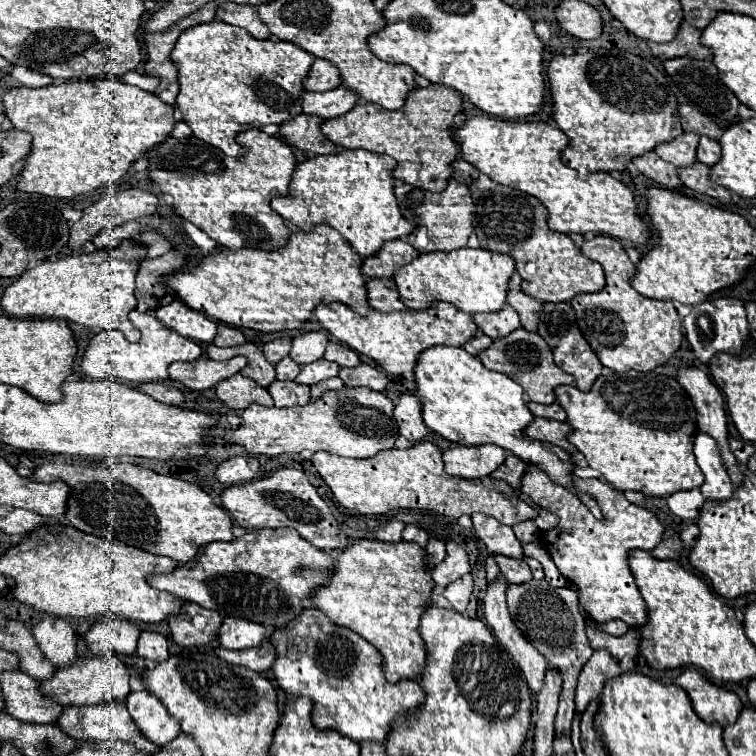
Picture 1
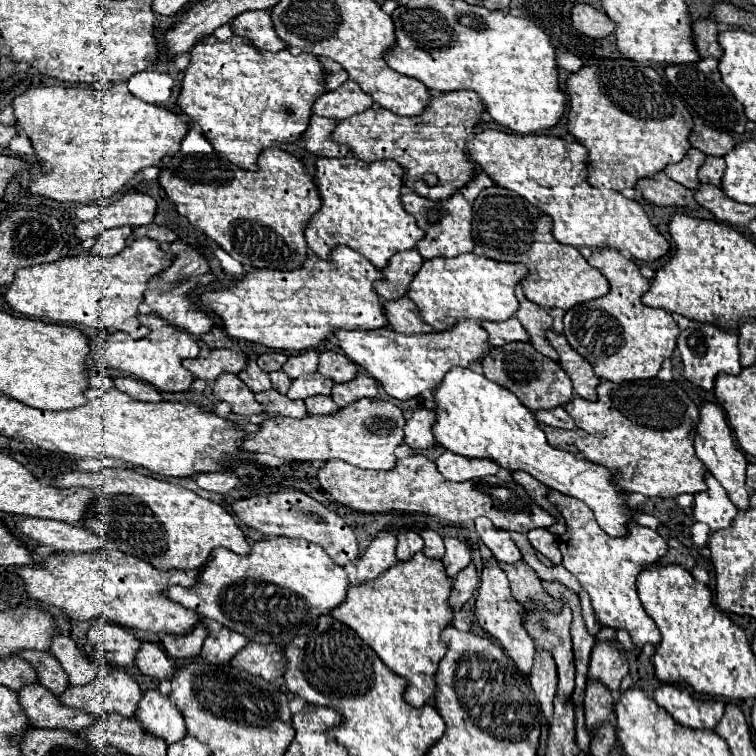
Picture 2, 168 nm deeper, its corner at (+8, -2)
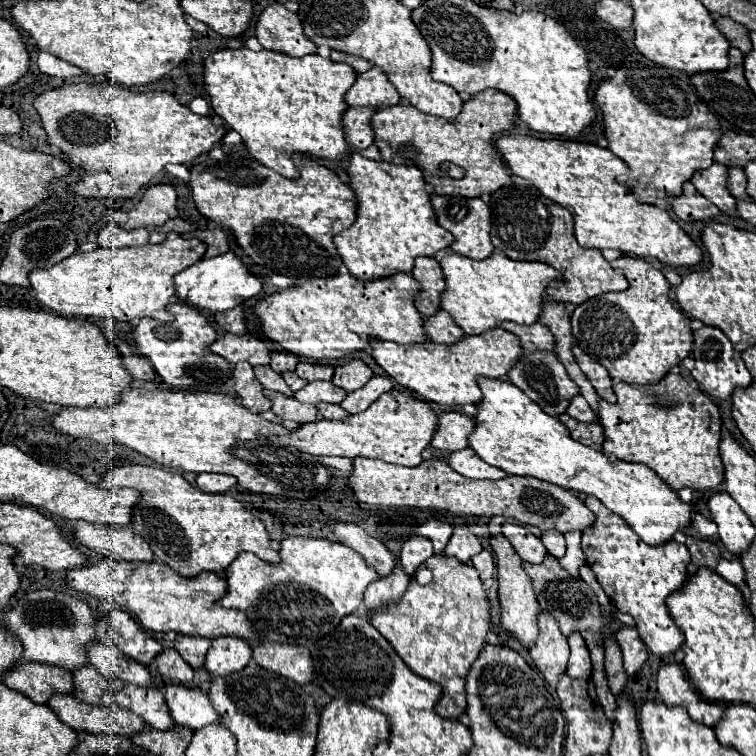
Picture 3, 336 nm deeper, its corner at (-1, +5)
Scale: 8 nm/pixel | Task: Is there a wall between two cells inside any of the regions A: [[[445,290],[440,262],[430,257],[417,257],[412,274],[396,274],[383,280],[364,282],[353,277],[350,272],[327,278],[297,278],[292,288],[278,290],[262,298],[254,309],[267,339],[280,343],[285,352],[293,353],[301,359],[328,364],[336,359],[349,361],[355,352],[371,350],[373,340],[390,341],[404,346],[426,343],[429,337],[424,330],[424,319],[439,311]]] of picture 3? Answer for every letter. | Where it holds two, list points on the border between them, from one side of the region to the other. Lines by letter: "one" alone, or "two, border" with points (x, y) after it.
A: two, border (410, 275), (420, 288), (414, 303), (424, 318)

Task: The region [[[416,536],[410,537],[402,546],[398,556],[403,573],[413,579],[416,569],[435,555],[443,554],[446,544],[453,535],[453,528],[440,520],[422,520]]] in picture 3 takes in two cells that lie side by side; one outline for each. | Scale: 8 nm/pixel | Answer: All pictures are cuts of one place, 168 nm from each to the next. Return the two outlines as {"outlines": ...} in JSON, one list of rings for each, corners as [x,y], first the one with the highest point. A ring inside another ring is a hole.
{"outlines":[[[[424,519],[418,527],[415,535],[430,540],[435,555],[443,554],[450,536],[453,535],[452,526],[440,520]]],[[[412,536],[403,544],[401,549],[398,563],[409,579],[413,579],[416,569],[434,556],[432,543],[426,537]]]]}

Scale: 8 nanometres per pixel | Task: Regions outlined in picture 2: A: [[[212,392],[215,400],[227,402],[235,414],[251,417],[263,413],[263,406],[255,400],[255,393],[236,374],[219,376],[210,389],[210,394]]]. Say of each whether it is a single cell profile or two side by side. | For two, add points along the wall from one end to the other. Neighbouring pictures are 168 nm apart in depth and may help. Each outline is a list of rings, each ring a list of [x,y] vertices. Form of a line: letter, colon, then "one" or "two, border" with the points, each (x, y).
A: one

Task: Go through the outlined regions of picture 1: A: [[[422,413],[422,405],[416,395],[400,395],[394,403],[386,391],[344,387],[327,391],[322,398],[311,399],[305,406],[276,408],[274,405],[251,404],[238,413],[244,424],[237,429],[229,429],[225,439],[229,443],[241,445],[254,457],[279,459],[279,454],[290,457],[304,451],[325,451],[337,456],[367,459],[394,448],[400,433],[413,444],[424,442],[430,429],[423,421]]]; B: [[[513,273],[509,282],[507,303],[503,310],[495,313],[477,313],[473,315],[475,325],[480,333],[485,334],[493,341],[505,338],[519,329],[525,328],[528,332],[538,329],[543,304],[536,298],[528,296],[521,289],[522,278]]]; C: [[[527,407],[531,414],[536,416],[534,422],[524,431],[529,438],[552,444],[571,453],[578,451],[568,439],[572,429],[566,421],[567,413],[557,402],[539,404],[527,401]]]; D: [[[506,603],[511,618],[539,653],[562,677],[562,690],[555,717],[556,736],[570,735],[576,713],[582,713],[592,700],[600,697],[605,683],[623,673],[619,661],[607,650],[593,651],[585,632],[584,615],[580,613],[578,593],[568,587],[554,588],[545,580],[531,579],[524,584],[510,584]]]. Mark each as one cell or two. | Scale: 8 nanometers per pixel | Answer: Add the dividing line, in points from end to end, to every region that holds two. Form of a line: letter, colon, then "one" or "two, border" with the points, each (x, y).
A: two, border (395, 403), (393, 414), (400, 432)
B: two, border (508, 305), (518, 315), (522, 326)
C: two, border (536, 417), (551, 419), (566, 421)
D: two, border (593, 651), (579, 671), (575, 683), (574, 704), (576, 712)

